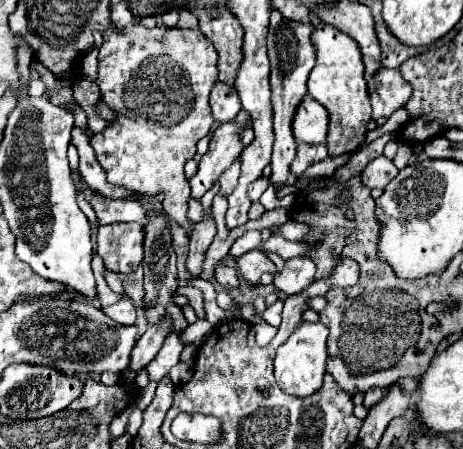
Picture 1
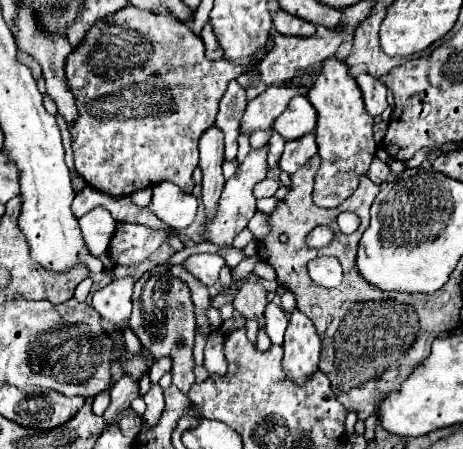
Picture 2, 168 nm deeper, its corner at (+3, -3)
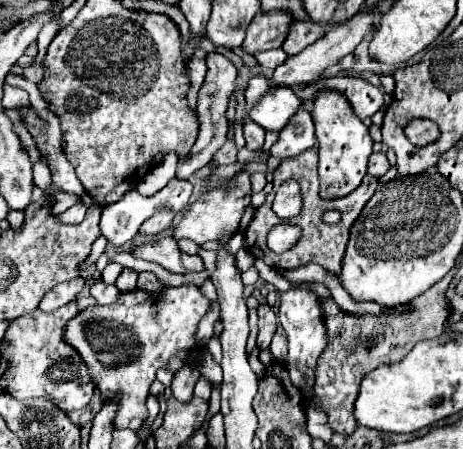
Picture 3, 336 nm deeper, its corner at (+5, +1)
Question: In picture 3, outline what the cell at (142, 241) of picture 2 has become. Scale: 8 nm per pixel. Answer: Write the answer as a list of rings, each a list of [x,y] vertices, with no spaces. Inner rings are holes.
[[[162,208],[158,212],[154,212],[154,216],[150,216],[142,226],[140,226],[140,232],[142,234],[158,234],[166,228],[172,226],[172,220],[174,220],[174,212],[170,212],[168,208]]]

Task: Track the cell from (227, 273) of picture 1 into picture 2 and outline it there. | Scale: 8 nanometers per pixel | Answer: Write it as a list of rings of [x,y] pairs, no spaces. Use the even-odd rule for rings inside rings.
[[[196,254],[196,256],[190,256],[188,260],[184,260],[184,266],[206,286],[214,286],[218,282],[220,270],[226,266],[226,262],[218,254]]]

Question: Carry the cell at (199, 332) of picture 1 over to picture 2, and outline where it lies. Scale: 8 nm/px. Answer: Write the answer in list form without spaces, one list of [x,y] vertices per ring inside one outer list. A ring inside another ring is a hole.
[[[169,357],[161,358],[153,363],[150,370],[150,380],[158,383],[161,377],[172,368],[172,360]]]

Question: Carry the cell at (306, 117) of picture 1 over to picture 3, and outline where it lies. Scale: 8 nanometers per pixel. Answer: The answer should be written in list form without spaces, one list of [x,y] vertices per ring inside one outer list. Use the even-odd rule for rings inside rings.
[[[270,86],[262,100],[250,110],[250,120],[260,124],[264,130],[280,132],[290,116],[298,110],[300,98],[294,90],[282,86]]]

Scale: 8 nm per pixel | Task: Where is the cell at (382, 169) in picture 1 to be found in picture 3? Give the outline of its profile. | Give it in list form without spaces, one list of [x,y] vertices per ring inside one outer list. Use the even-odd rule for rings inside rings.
[[[378,152],[378,154],[370,156],[370,162],[368,162],[368,174],[370,176],[380,178],[382,174],[386,174],[388,168],[390,168],[390,162],[388,162],[388,158],[386,158],[384,152]]]

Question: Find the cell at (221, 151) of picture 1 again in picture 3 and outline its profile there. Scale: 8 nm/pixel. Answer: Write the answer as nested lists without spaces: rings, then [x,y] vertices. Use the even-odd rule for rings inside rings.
[[[358,12],[352,20],[328,28],[328,32],[326,32],[320,40],[316,40],[314,44],[310,44],[310,46],[308,46],[306,50],[302,50],[300,54],[290,56],[282,66],[278,66],[278,68],[274,70],[274,76],[272,76],[274,84],[278,84],[278,86],[288,86],[288,88],[312,84],[316,78],[322,76],[322,72],[324,72],[328,66],[332,66],[332,64],[336,64],[338,60],[342,60],[342,56],[350,54],[350,52],[360,44],[360,40],[366,36],[366,32],[370,32],[370,28],[374,28],[374,24],[376,24],[374,20],[376,20],[376,12],[368,12],[368,14]]]

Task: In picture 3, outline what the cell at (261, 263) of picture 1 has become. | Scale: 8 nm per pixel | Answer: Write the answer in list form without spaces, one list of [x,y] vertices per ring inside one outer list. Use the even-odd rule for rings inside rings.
[[[258,306],[258,346],[268,348],[272,342],[272,334],[276,332],[276,314],[270,306]]]

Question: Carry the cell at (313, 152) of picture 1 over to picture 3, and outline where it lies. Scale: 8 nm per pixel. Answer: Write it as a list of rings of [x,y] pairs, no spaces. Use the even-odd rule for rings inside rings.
[[[300,104],[292,120],[288,120],[286,128],[282,128],[278,142],[270,148],[270,154],[280,160],[286,160],[312,148],[314,144],[316,144],[316,136],[314,136],[312,114],[306,110],[304,104]]]

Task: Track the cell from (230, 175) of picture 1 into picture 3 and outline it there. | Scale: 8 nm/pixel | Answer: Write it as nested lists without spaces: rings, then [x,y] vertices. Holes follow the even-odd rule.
[[[262,74],[250,78],[248,90],[246,90],[246,104],[248,104],[248,110],[260,102],[260,98],[262,98],[262,94],[264,94],[264,90],[266,90],[268,86],[270,86],[270,80],[268,80],[266,76],[262,76]]]

